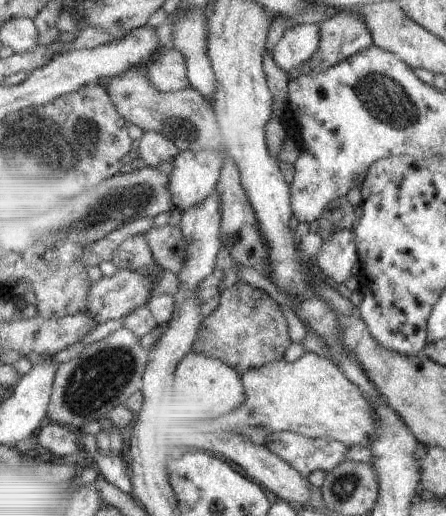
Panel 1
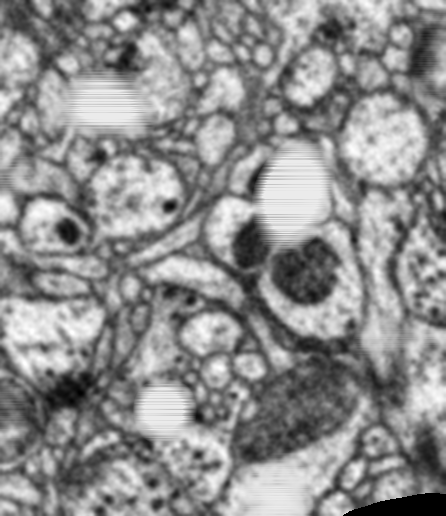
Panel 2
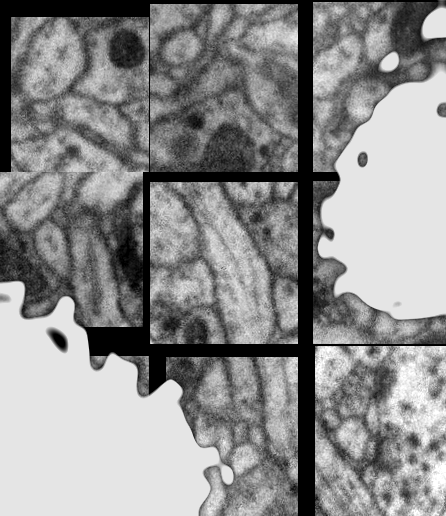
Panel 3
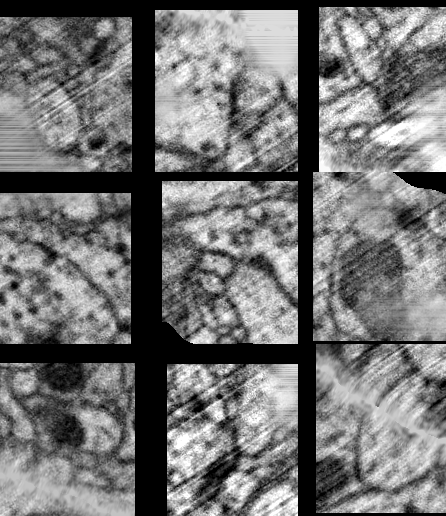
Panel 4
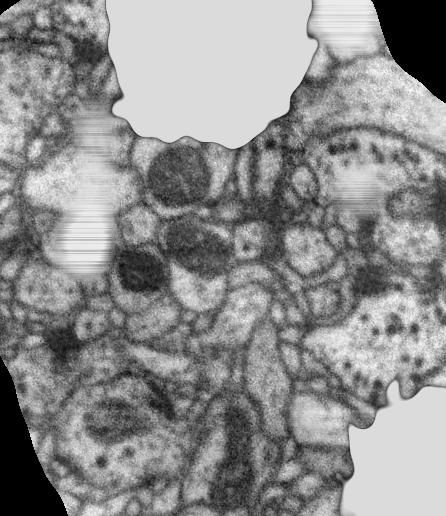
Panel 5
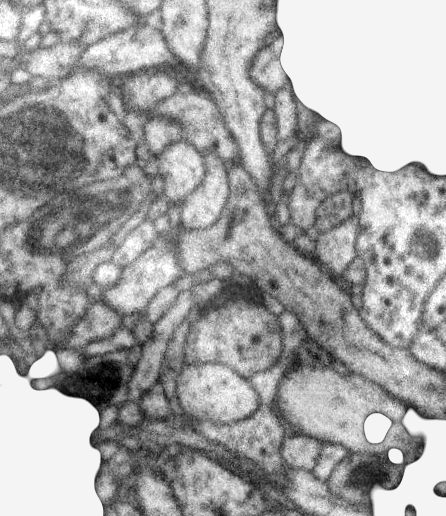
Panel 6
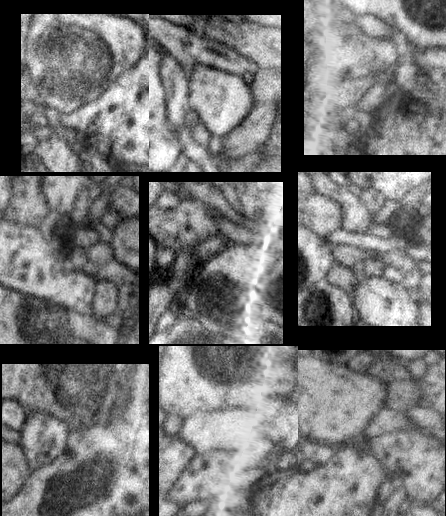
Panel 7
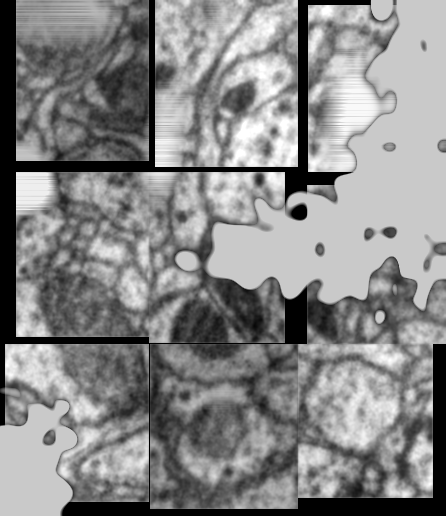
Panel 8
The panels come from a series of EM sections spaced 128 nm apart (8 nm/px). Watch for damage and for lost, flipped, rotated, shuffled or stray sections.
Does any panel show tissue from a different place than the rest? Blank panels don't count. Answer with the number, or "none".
none

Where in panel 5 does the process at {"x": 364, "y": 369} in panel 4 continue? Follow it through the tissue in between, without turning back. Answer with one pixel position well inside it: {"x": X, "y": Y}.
{"x": 116, "y": 146}

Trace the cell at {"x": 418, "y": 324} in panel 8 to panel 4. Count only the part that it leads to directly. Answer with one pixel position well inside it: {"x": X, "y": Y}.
{"x": 55, "y": 114}

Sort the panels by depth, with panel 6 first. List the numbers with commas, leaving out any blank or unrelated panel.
6, 1, 3, 4, 5, 7, 2, 8

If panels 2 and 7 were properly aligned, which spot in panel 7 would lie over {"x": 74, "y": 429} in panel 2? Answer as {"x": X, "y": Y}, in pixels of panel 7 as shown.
{"x": 62, "y": 140}

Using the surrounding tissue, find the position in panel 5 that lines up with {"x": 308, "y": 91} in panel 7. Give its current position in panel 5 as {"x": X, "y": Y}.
{"x": 242, "y": 433}

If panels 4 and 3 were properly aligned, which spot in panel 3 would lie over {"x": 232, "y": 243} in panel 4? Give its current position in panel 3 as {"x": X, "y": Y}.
{"x": 262, "y": 187}

